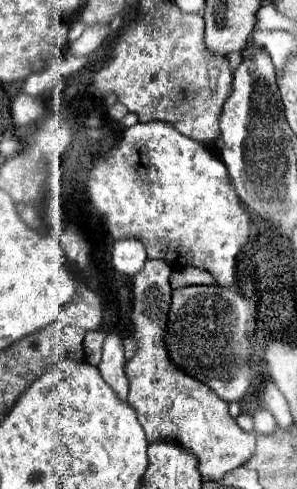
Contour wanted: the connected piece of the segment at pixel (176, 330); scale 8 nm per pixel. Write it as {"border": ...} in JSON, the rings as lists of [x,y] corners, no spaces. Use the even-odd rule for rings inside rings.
{"border":[[[189,285],[171,291],[171,307],[163,343],[169,359],[191,377],[209,385],[223,401],[241,401],[251,385],[247,357],[247,309],[249,303],[219,285]]]}

